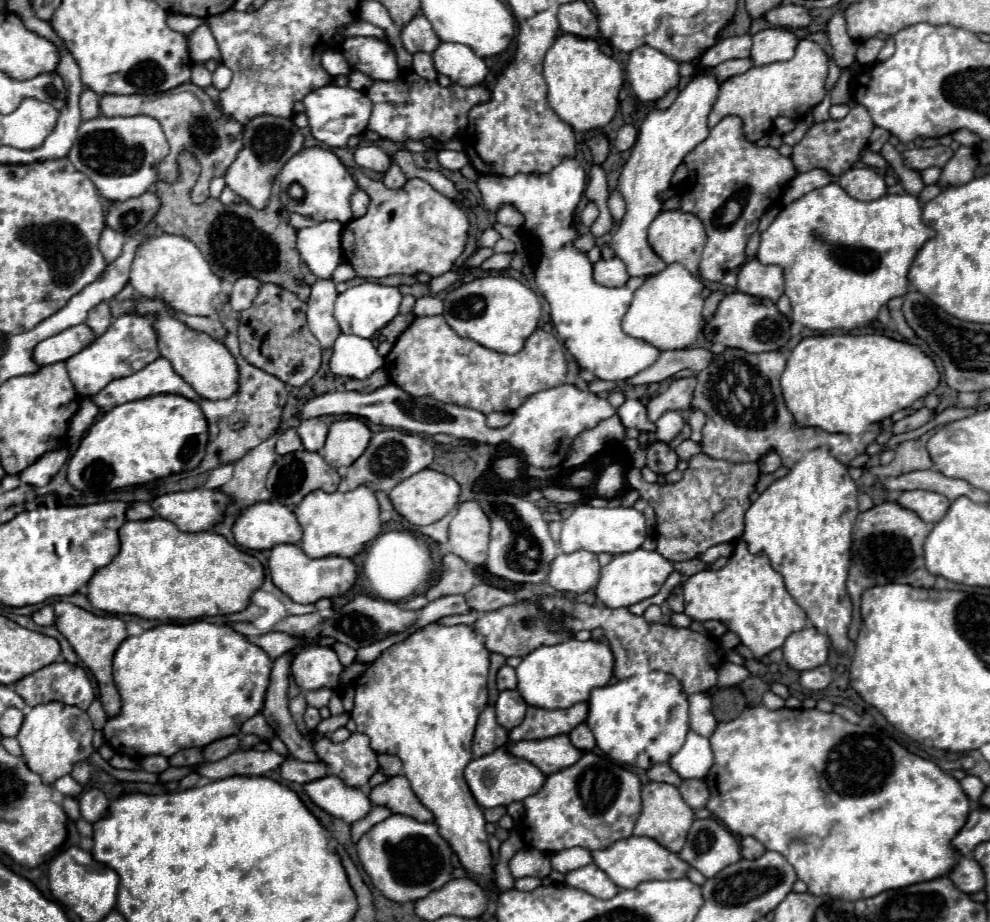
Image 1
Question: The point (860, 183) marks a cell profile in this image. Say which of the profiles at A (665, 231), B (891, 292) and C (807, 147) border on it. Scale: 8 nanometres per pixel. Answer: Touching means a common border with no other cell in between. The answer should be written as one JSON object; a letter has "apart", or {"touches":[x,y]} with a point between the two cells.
{"A":"apart","B":{"touches":[855,198]},"C":{"touches":[847,170]}}

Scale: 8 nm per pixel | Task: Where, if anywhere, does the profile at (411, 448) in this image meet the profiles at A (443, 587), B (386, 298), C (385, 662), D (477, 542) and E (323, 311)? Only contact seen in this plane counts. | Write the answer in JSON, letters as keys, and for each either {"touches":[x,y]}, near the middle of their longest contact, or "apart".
{"A":"apart","B":"apart","C":"apart","D":"apart","E":"apart"}

